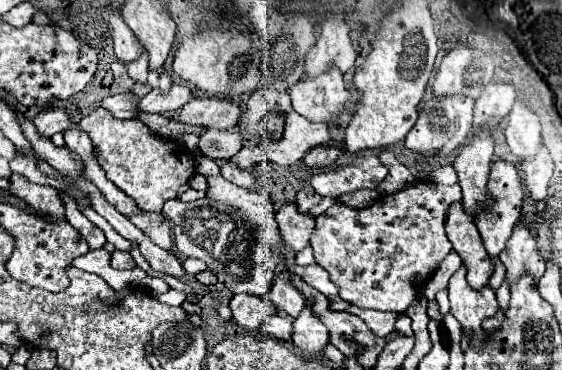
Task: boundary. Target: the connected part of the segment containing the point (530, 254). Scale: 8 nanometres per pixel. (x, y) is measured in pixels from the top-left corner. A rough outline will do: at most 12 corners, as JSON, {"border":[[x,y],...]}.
{"border":[[516,223],[500,253],[510,283],[546,267],[536,239]]}

